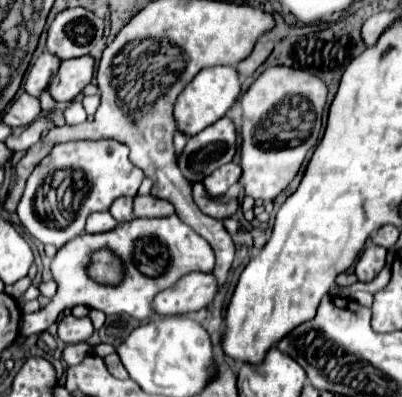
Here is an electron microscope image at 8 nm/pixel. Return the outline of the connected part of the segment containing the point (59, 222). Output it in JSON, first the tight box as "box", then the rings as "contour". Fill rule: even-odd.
{"box":[16,140,144,248],"contour":[[[96,140],[96,142],[66,142],[50,150],[46,160],[34,168],[26,180],[24,194],[18,202],[16,214],[22,226],[42,244],[54,244],[62,248],[66,242],[84,232],[84,222],[92,212],[104,212],[120,196],[134,196],[140,188],[144,172],[128,160],[128,148],[116,140]],[[58,172],[68,172],[70,184],[60,192],[60,200],[54,204],[46,202],[44,186],[54,180]]]}

